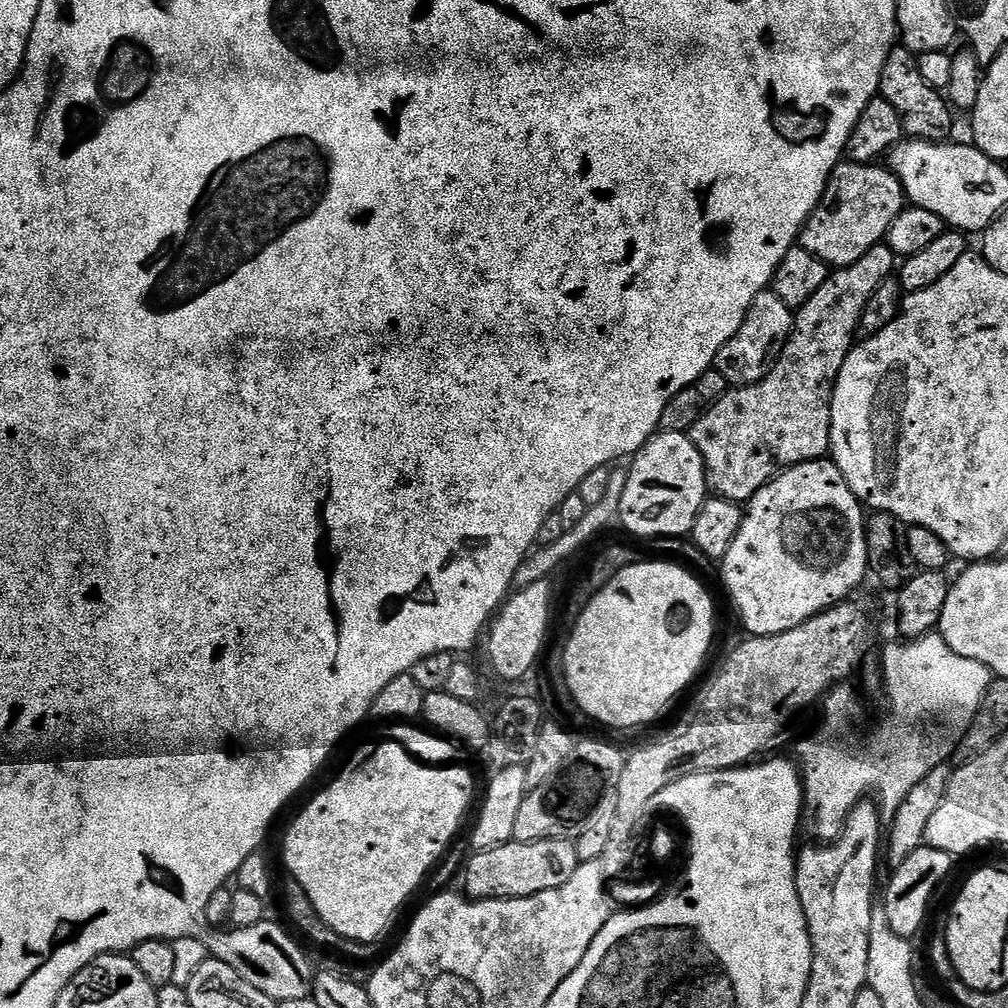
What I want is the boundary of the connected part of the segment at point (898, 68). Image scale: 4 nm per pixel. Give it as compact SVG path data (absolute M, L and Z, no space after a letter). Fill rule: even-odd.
M903 46L893 47L891 54L886 58L886 66L882 66L880 75L879 95L894 110L898 110L898 118L902 118L905 137L914 140L934 140L944 142L949 139L952 132L953 109L947 99L937 89L922 78L920 61L917 53Z

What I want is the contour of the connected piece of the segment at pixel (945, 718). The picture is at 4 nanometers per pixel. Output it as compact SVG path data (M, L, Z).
M929 634L913 639L911 642L900 642L904 644L892 644L884 652L884 664L882 663L882 684L886 689L888 687L888 704L892 707L892 717L867 740L864 736L856 733L856 719L860 716L860 700L854 693L848 689L848 686L837 686L824 697L822 707L824 707L824 725L820 728L817 736L812 736L809 740L804 740L797 746L796 752L800 755L798 759L799 767L802 769L802 783L804 786L804 798L806 801L807 811L812 811L812 816L816 821L813 822L812 828L816 831L817 841L831 842L840 837L840 831L844 829L846 818L857 804L865 799L867 792L876 792L875 799L878 801L878 807L885 817L891 818L898 810L898 806L902 806L902 802L906 798L906 794L910 794L910 790L914 790L914 786L918 786L918 782L922 782L922 778L926 778L926 774L930 774L930 770L934 770L934 766L946 764L957 755L962 738L966 734L966 730L970 730L970 726L974 722L974 718L980 709L982 698L986 694L986 690L993 682L993 674L986 666L982 666L982 662L974 662L974 658L962 658L962 654L954 654L954 650L950 650L950 646L946 646L944 639L938 634Z

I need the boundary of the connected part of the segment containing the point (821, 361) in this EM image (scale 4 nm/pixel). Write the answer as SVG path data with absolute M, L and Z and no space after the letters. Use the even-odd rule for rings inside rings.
M881 242L866 250L858 262L835 269L826 282L822 282L814 298L810 298L810 302L795 313L792 336L776 365L768 371L768 376L757 384L729 387L725 396L718 398L718 402L710 405L698 422L694 422L690 435L694 446L698 446L698 454L702 454L708 487L715 495L743 505L752 500L762 486L779 476L783 469L811 460L823 460L829 455L832 395L838 370L842 370L842 362L846 362L852 345L857 343L866 302L874 298L874 290L889 280L897 268L898 258L888 249L887 243Z

